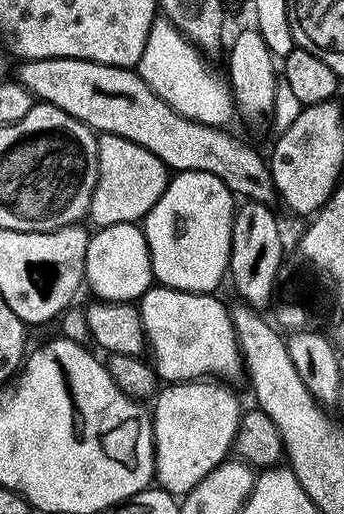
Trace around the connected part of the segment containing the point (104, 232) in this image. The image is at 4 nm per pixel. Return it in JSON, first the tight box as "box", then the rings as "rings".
{"box":[86,223,154,303],"rings":[[[121,223],[95,230],[90,237],[88,253],[86,254],[86,277],[88,287],[95,291],[99,300],[108,303],[128,303],[141,300],[142,294],[150,290],[154,279],[153,269],[150,267],[149,245],[146,243],[145,233],[141,226],[132,223]]]}

